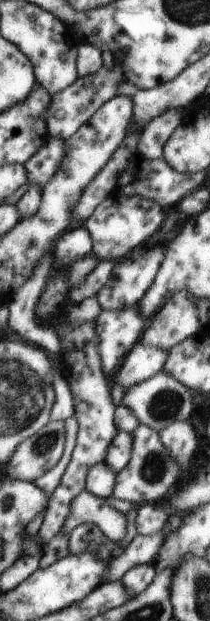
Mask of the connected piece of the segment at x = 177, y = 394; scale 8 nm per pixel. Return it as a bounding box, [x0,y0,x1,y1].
[120,371,194,432]

